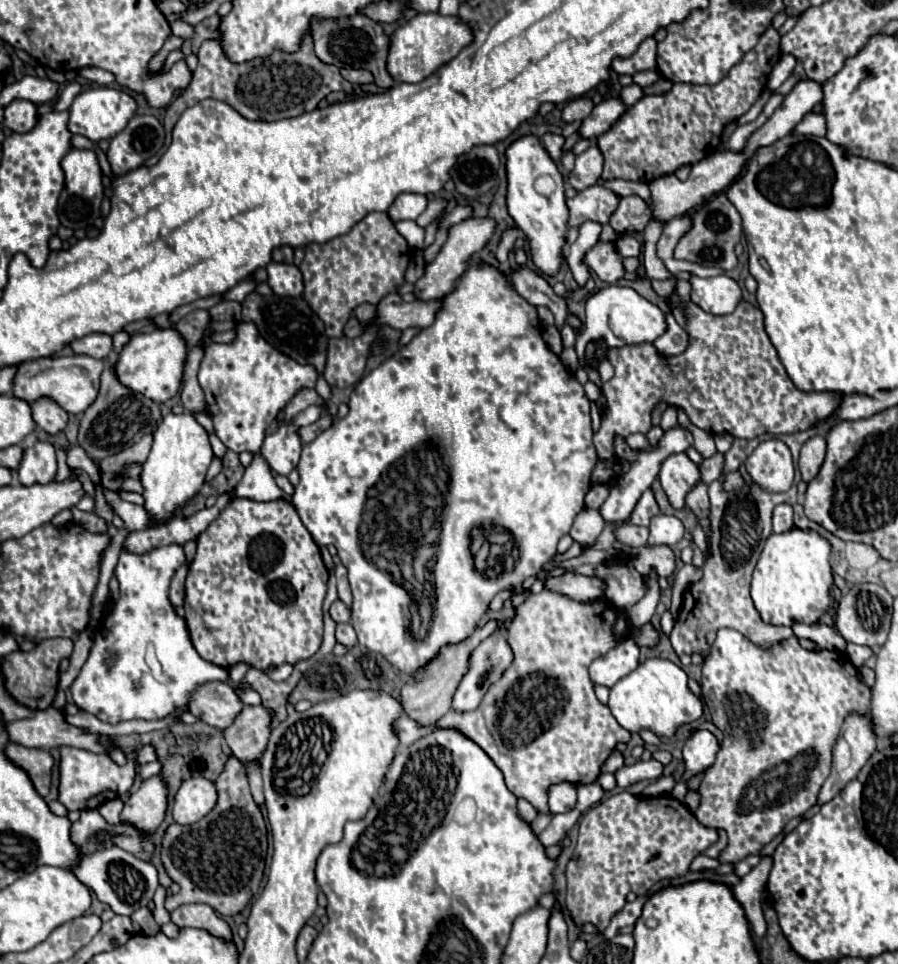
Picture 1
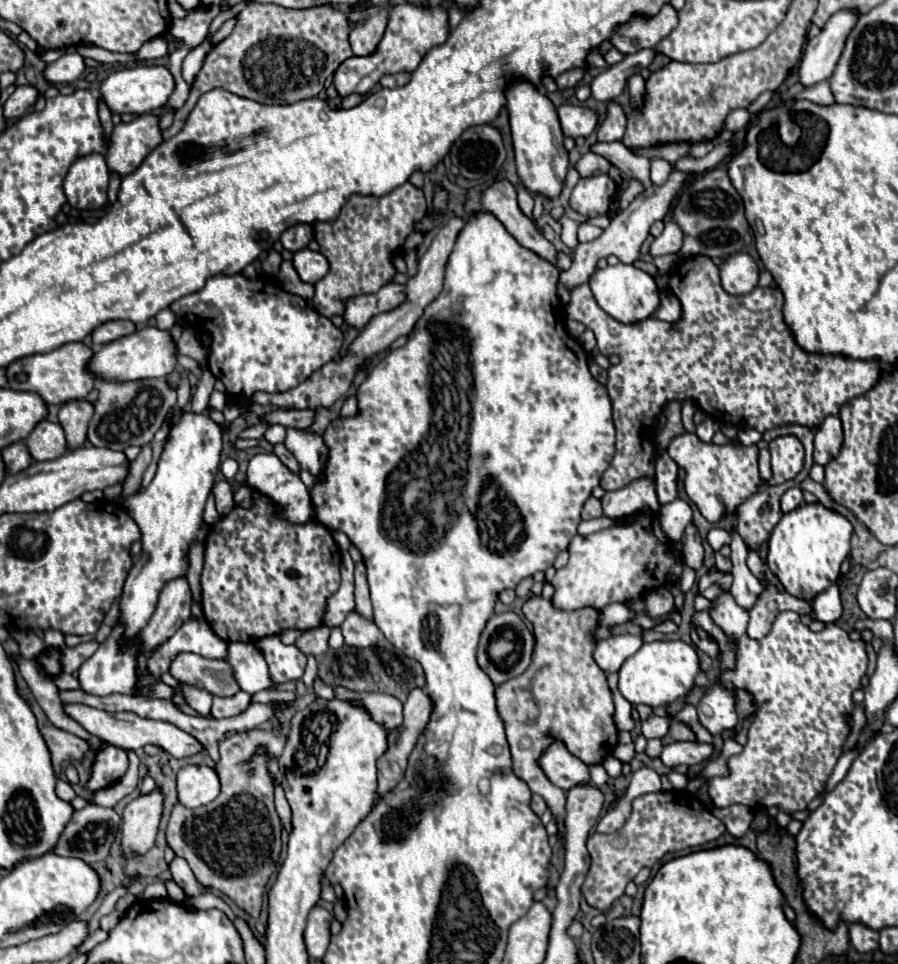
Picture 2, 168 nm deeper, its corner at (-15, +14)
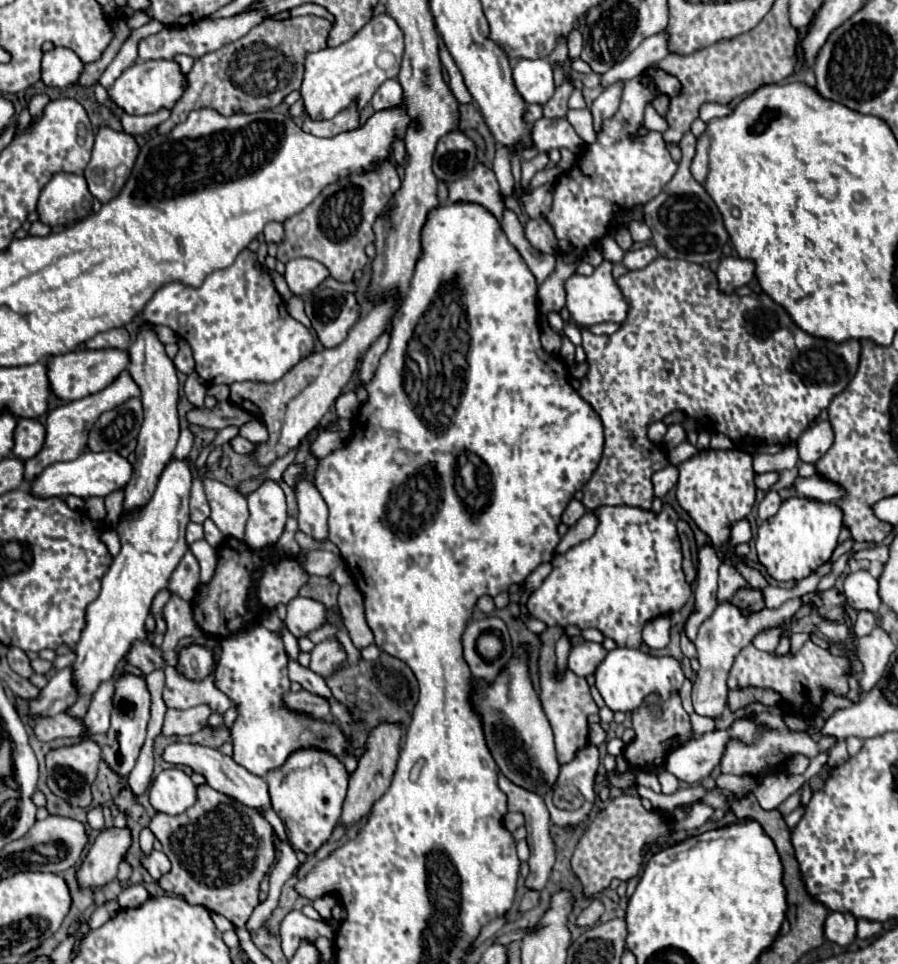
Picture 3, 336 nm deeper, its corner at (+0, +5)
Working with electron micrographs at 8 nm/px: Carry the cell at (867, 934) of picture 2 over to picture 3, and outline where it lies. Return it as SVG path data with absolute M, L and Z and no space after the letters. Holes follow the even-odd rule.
M831 913L825 921L825 937L841 947L855 943L857 921L849 913Z

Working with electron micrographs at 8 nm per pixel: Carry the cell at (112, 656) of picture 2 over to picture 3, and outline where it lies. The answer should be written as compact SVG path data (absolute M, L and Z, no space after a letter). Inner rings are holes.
M65 667L57 675L53 675L47 687L41 689L41 697L37 697L37 701L17 699L19 713L27 717L29 709L33 709L33 713L41 713L41 717L57 715L75 705L75 701L77 701L77 685L73 679L73 667Z

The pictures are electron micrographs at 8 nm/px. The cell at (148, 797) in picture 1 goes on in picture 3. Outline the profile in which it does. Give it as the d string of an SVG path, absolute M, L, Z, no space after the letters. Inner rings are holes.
M129 827L103 829L95 843L91 845L81 869L77 871L79 885L95 889L113 881L117 877L117 867L125 859L129 847L131 847Z

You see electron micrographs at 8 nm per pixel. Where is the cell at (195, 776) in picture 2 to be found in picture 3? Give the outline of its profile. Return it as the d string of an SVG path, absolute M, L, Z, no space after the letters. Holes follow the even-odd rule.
M165 769L155 777L149 801L159 813L181 815L197 801L197 787L181 769Z

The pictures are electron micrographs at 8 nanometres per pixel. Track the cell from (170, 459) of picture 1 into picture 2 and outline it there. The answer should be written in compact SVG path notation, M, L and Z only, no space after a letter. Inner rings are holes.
M184 412L180 420L172 426L168 442L164 444L154 480L148 484L146 490L124 500L126 512L136 520L142 534L142 556L128 570L120 596L118 622L120 626L124 626L120 640L122 644L134 640L144 624L148 624L152 612L156 610L156 600L164 584L176 580L176 576L186 574L190 546L194 542L204 544L208 528L202 522L202 512L210 496L214 476L220 470L220 450L220 426L206 414Z

